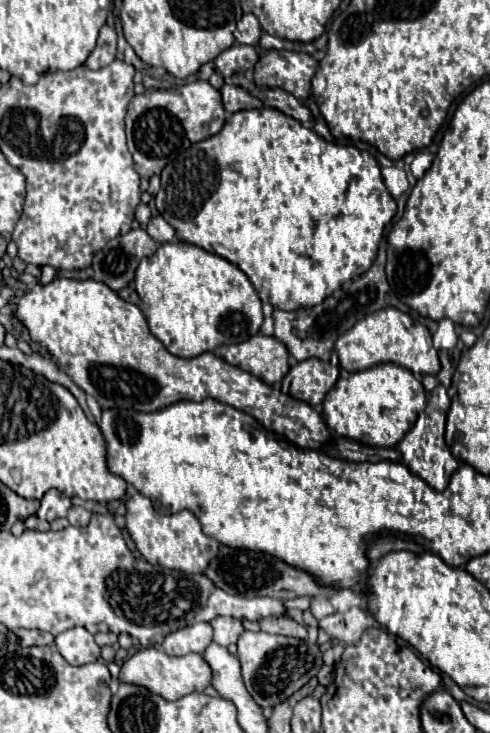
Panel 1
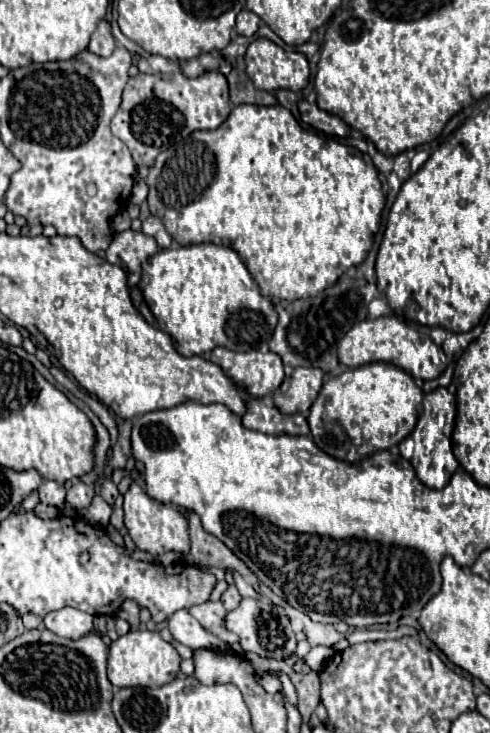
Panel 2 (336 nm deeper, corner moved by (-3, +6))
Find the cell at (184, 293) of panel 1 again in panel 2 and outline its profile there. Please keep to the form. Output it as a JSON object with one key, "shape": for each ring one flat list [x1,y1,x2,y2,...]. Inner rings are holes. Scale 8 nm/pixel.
{"shape":[[192,244,164,248,142,262,140,290,162,332,170,334,182,356,196,356,224,346,234,352,260,348,278,322,272,302,260,294,246,264,226,246]]}

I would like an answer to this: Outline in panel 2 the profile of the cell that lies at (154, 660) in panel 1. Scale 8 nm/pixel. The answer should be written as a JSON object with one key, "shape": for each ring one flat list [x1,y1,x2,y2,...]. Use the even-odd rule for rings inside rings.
{"shape":[[136,630,112,642,110,656,108,656,108,678,118,688,134,688,134,686,158,688,176,678,180,670,180,662,182,658,176,652,176,648,170,642,166,642,158,632]]}

